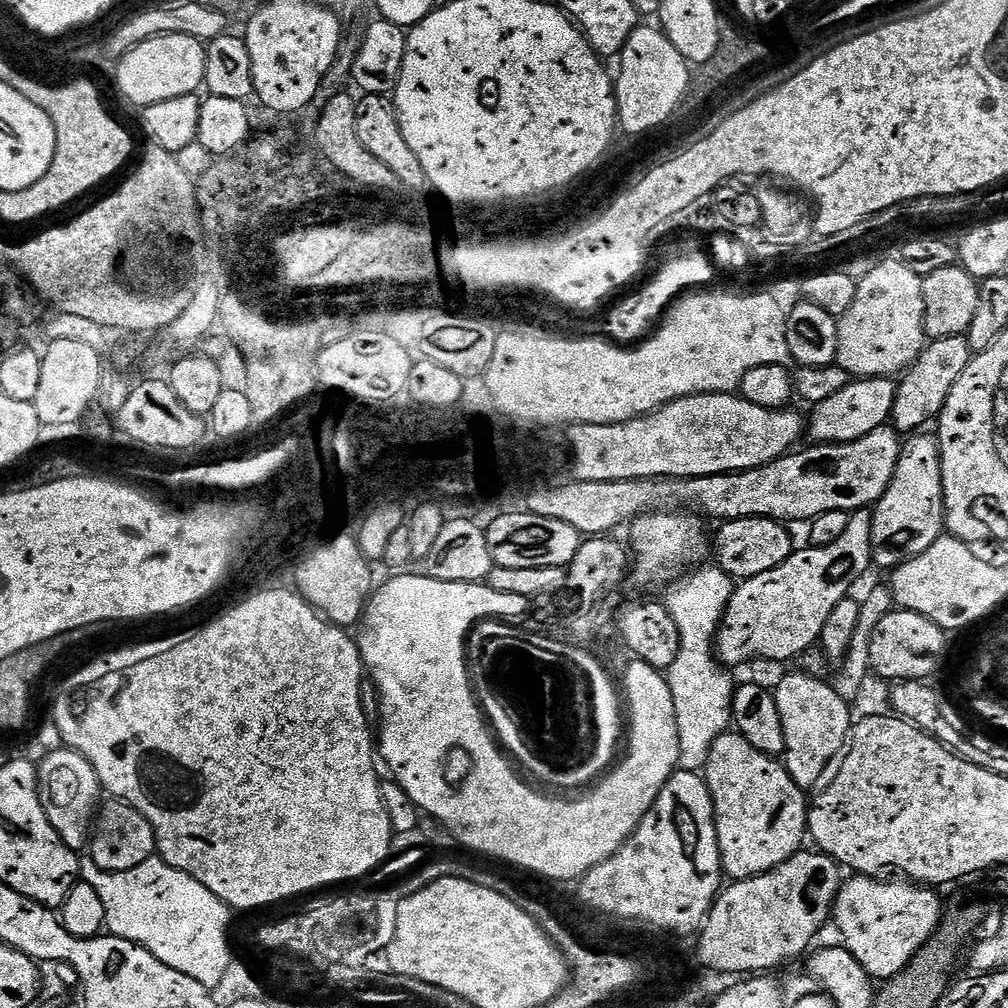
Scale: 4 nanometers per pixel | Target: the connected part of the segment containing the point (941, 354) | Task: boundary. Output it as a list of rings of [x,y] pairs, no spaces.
[[[967,335],[951,336],[932,340],[920,353],[917,360],[903,373],[896,387],[896,398],[892,407],[891,427],[901,434],[916,434],[923,424],[937,419],[946,406],[946,398],[954,390],[954,382],[962,378],[962,370],[972,361],[974,353],[968,345]]]

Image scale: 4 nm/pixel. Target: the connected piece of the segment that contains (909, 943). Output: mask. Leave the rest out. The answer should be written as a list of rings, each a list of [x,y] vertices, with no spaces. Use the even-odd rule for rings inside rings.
[[[859,874],[853,875],[850,878],[845,879],[840,888],[840,892],[837,894],[836,903],[834,907],[834,922],[836,920],[836,928],[838,931],[844,935],[844,940],[842,940],[843,947],[847,948],[848,952],[852,957],[854,957],[857,962],[859,962],[862,967],[868,972],[869,977],[873,981],[883,982],[885,980],[892,979],[893,976],[899,974],[903,968],[912,960],[912,955],[918,951],[920,947],[922,947],[925,942],[928,941],[930,937],[932,937],[933,932],[936,930],[937,924],[940,923],[940,917],[942,915],[942,903],[940,904],[940,900],[935,896],[933,889],[928,886],[921,886],[915,882],[909,882],[904,878],[892,878],[896,880],[884,880],[888,878],[877,878],[875,876],[862,876]]]

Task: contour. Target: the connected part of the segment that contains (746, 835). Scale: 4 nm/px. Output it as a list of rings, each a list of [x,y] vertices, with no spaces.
[[[735,730],[722,733],[710,750],[708,765],[703,777],[708,782],[712,803],[716,810],[716,833],[720,847],[720,862],[725,877],[733,881],[752,879],[774,871],[775,868],[796,852],[801,851],[808,830],[809,801],[804,801],[805,789],[800,788],[790,778],[788,769],[775,756],[762,754],[746,738]]]

